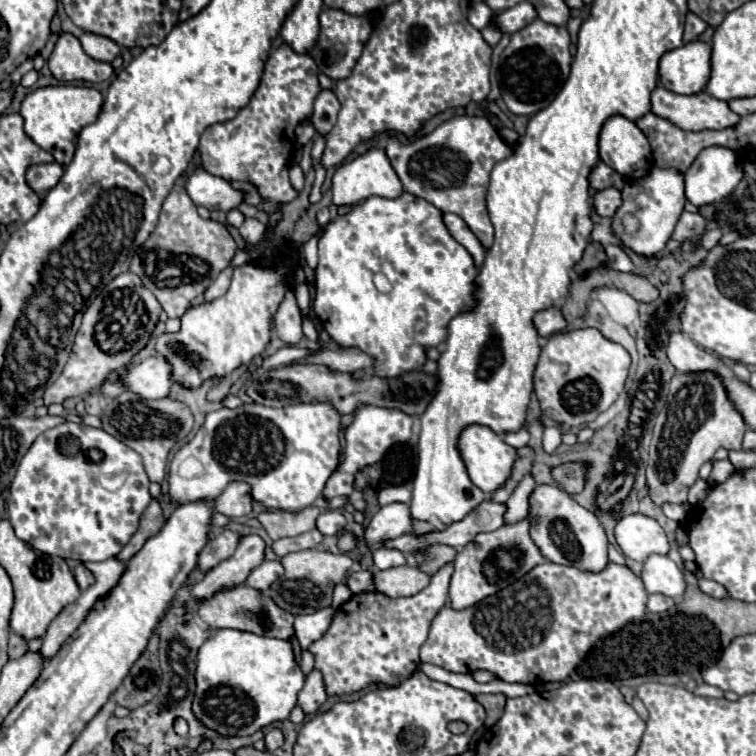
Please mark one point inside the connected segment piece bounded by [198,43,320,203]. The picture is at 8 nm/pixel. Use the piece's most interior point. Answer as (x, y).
(255, 146)

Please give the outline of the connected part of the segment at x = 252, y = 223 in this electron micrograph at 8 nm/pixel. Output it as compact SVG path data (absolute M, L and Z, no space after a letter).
M246 219L246 221L244 221L244 225L242 225L238 231L240 231L240 235L244 237L244 241L246 241L246 243L256 245L256 243L264 237L266 227L264 227L258 219Z

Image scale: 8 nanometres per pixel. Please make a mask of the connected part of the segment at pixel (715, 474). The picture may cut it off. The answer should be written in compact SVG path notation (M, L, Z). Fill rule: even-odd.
M724 459L724 461L712 461L712 465L714 465L714 469L712 469L710 477L708 477L710 485L722 483L722 481L726 481L734 473L734 467L732 467L732 463L728 459Z

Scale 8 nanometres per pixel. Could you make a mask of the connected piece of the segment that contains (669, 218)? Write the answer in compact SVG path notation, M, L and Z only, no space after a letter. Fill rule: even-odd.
M654 167L648 175L644 175L640 181L626 183L622 189L624 205L614 215L614 231L624 241L626 247L630 247L634 253L650 257L664 249L666 241L670 239L686 203L684 195L684 173L676 169L660 169ZM632 215L636 219L636 229L626 227L626 217Z

